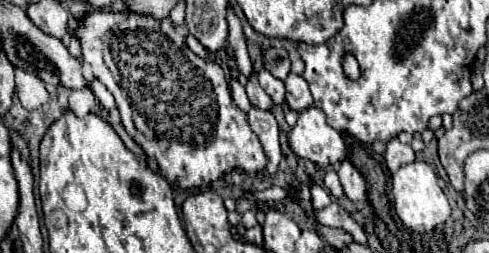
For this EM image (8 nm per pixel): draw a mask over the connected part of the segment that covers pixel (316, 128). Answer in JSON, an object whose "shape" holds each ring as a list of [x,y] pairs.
{"shape":[[[311,106],[299,114],[297,124],[287,134],[289,148],[317,166],[333,166],[345,160],[345,142],[337,130],[325,122],[323,110]]]}

